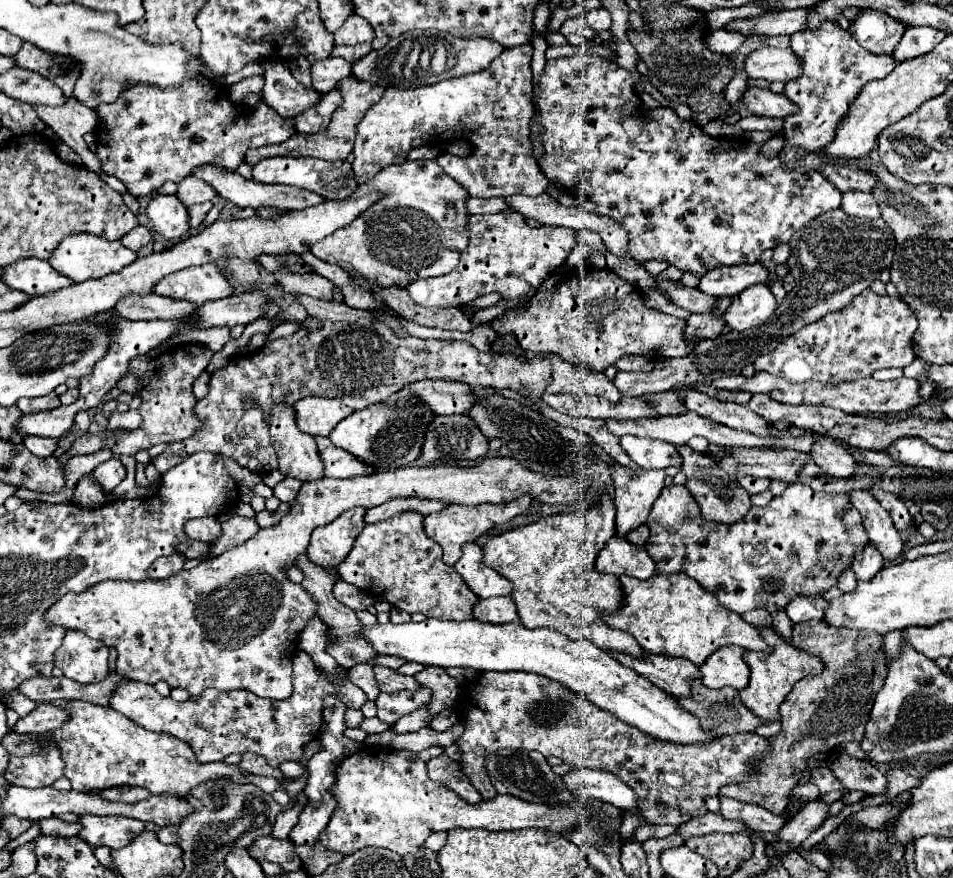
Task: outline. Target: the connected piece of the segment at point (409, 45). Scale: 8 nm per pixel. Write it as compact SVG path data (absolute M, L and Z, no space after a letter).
M411 30L401 34L399 38L389 40L381 50L371 50L363 60L351 64L351 74L361 82L381 84L387 88L417 88L427 84L437 84L447 78L465 76L471 72L479 72L491 64L495 56L503 52L503 46L485 38L461 40L437 30Z

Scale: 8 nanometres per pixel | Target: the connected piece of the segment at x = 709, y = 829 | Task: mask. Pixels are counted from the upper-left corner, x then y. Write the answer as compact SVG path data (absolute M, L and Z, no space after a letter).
M707 812L705 816L693 818L687 824L677 826L675 834L683 836L683 840L687 840L691 836L705 836L705 834L713 834L713 832L733 834L733 832L743 832L743 830L745 830L743 822L731 822L731 820L725 820L721 814Z

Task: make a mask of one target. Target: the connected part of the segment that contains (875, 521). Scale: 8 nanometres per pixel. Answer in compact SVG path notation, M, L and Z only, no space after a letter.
M853 490L849 496L851 496L851 504L863 516L863 526L869 534L869 542L877 546L877 550L883 554L885 560L899 558L903 552L903 540L901 534L895 530L887 510L875 500L871 492Z

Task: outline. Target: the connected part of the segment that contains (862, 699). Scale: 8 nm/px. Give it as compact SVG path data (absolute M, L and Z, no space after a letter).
M809 620L793 624L791 644L819 656L825 670L819 676L799 680L799 684L795 684L787 700L781 704L781 732L769 738L773 746L771 754L761 760L759 770L751 776L751 780L739 786L723 786L719 792L719 796L763 806L777 816L785 814L789 794L801 778L801 770L807 766L809 756L817 752L831 752L841 742L859 742L863 738L873 698L881 690L887 676L887 664L881 656L883 636L877 632L833 628L823 624L823 620Z

